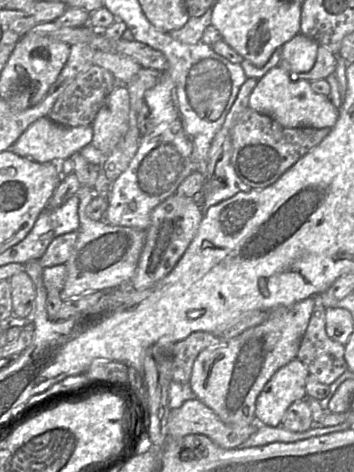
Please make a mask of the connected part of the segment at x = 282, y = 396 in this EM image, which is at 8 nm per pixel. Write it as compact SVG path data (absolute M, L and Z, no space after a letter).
M298 357L279 368L257 398L256 421L269 426L281 425L289 406L307 397L308 375L308 368Z

